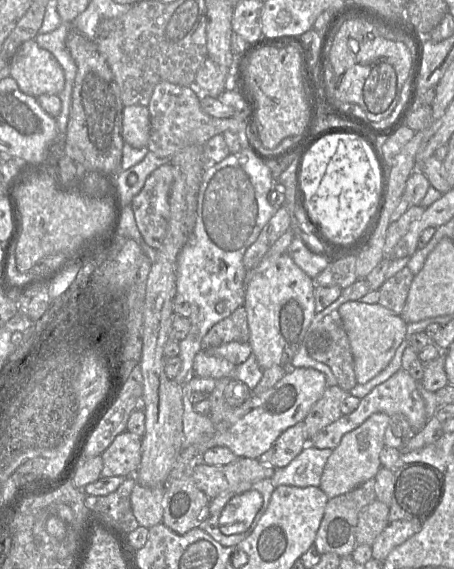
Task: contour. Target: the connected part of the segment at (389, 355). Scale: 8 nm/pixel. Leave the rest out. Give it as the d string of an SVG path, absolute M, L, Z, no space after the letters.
M348 300L337 311L347 333L354 360L354 372L358 384L365 384L380 373L393 358L396 349L405 340L407 324L379 303L367 304Z

